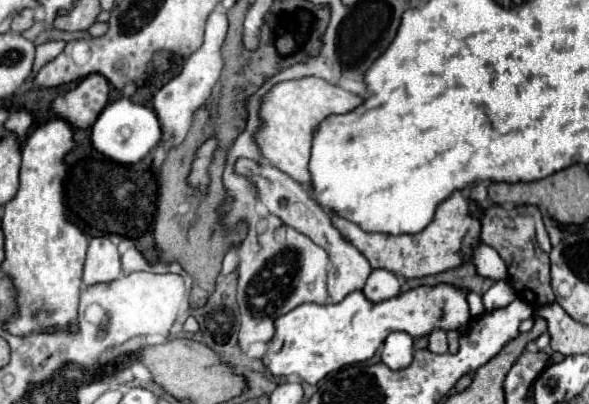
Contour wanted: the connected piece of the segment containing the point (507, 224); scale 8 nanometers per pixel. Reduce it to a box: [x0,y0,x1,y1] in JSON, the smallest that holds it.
[479,205,555,307]

